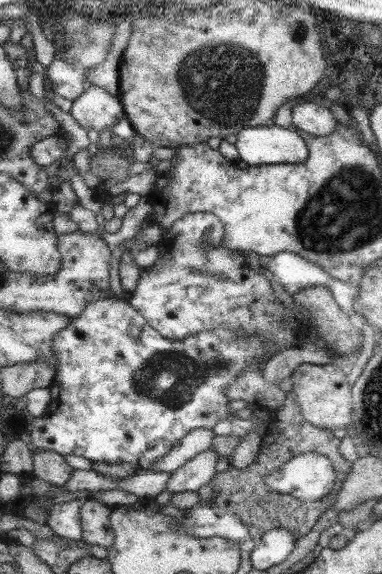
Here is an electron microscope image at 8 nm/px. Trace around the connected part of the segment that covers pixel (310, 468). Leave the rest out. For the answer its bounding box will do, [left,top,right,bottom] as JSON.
[263,453,337,501]

